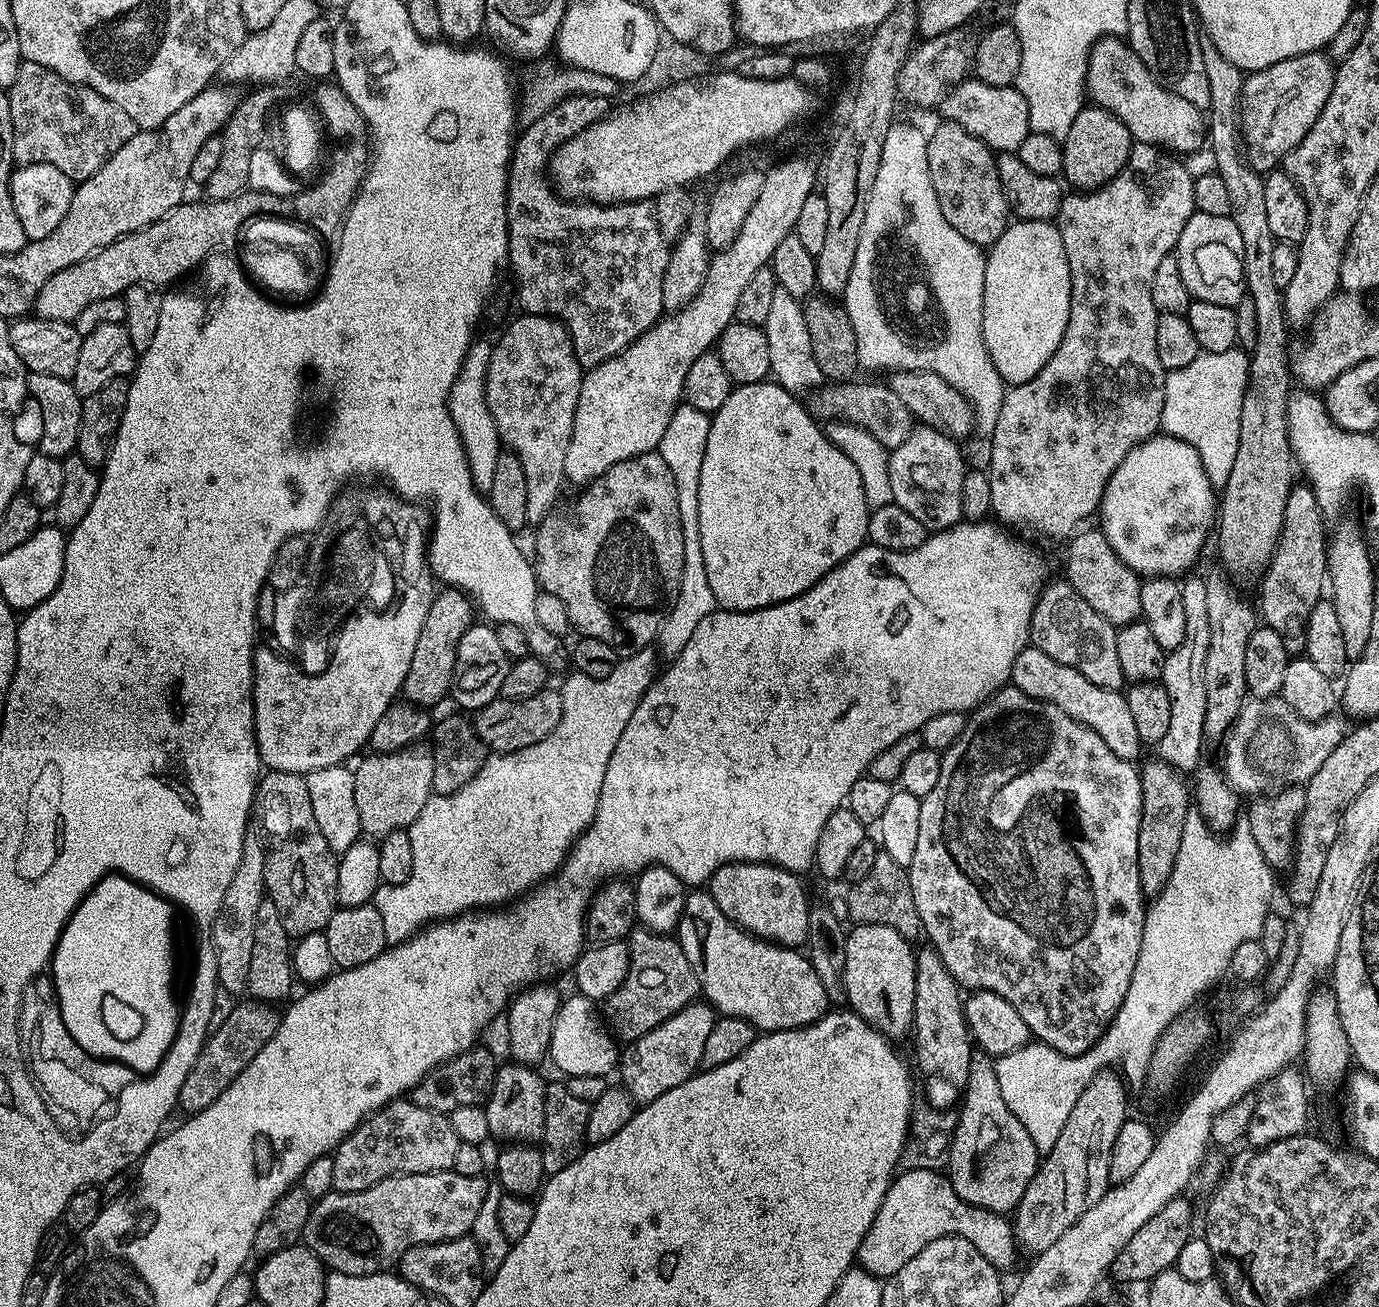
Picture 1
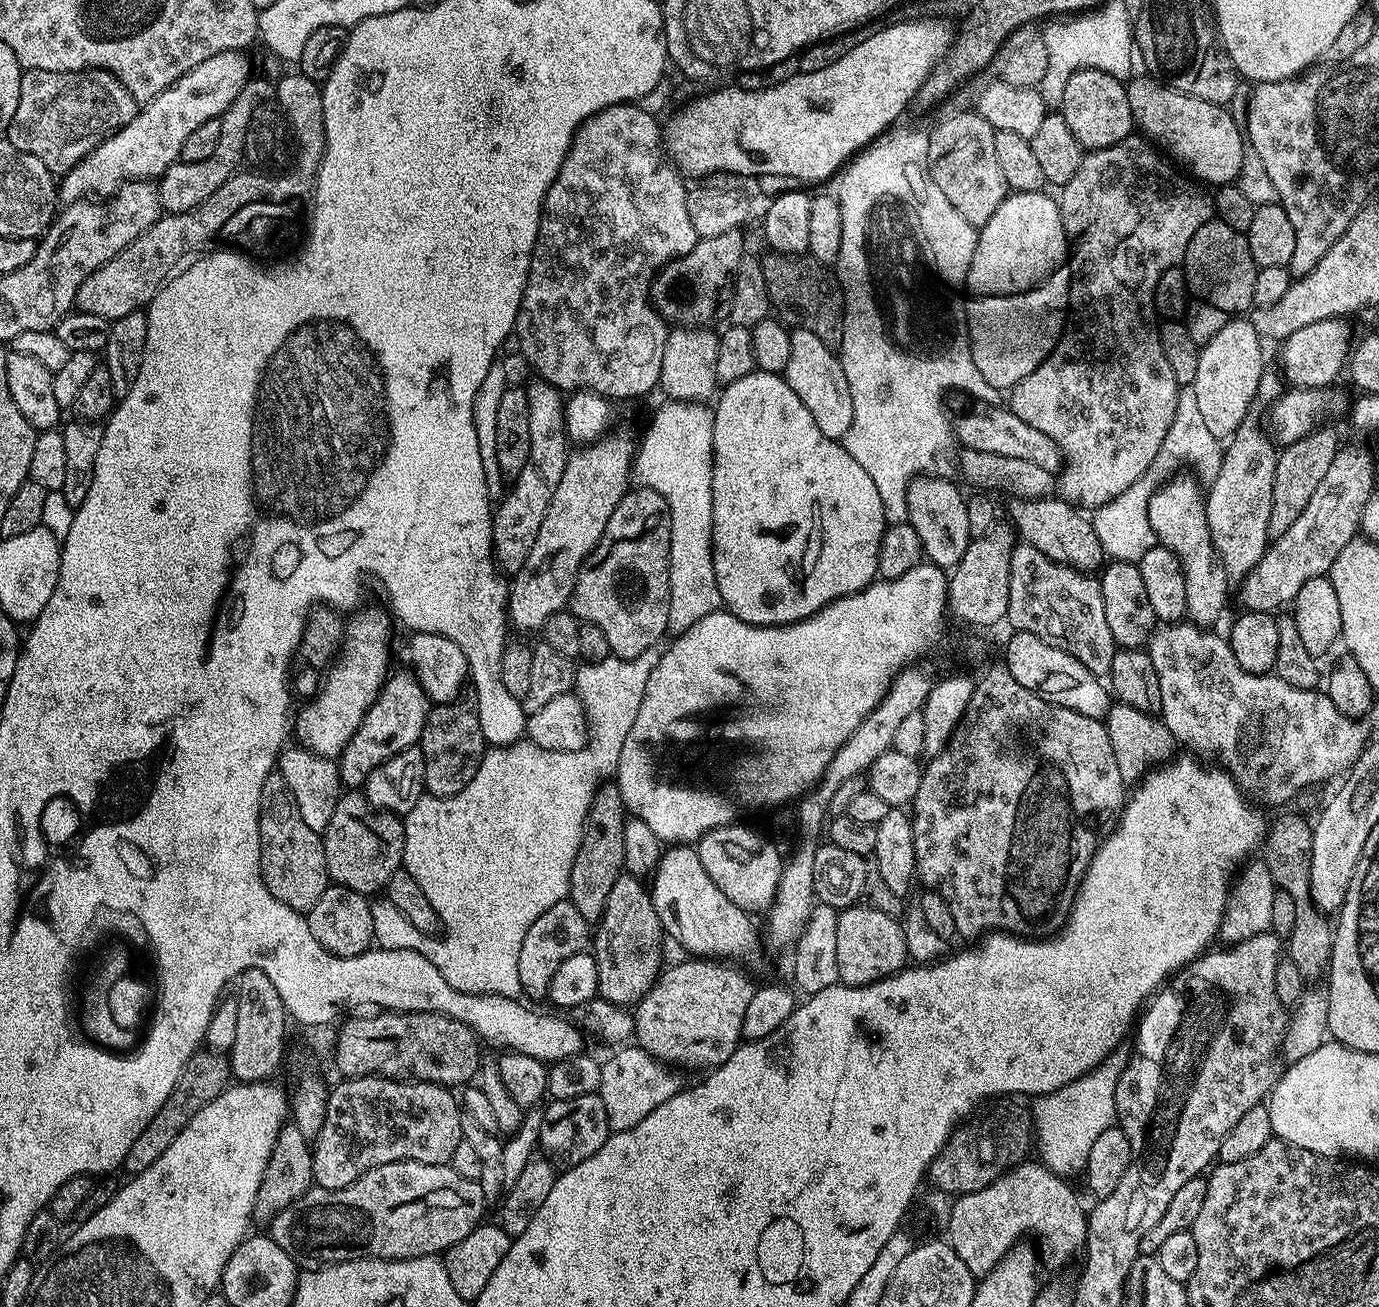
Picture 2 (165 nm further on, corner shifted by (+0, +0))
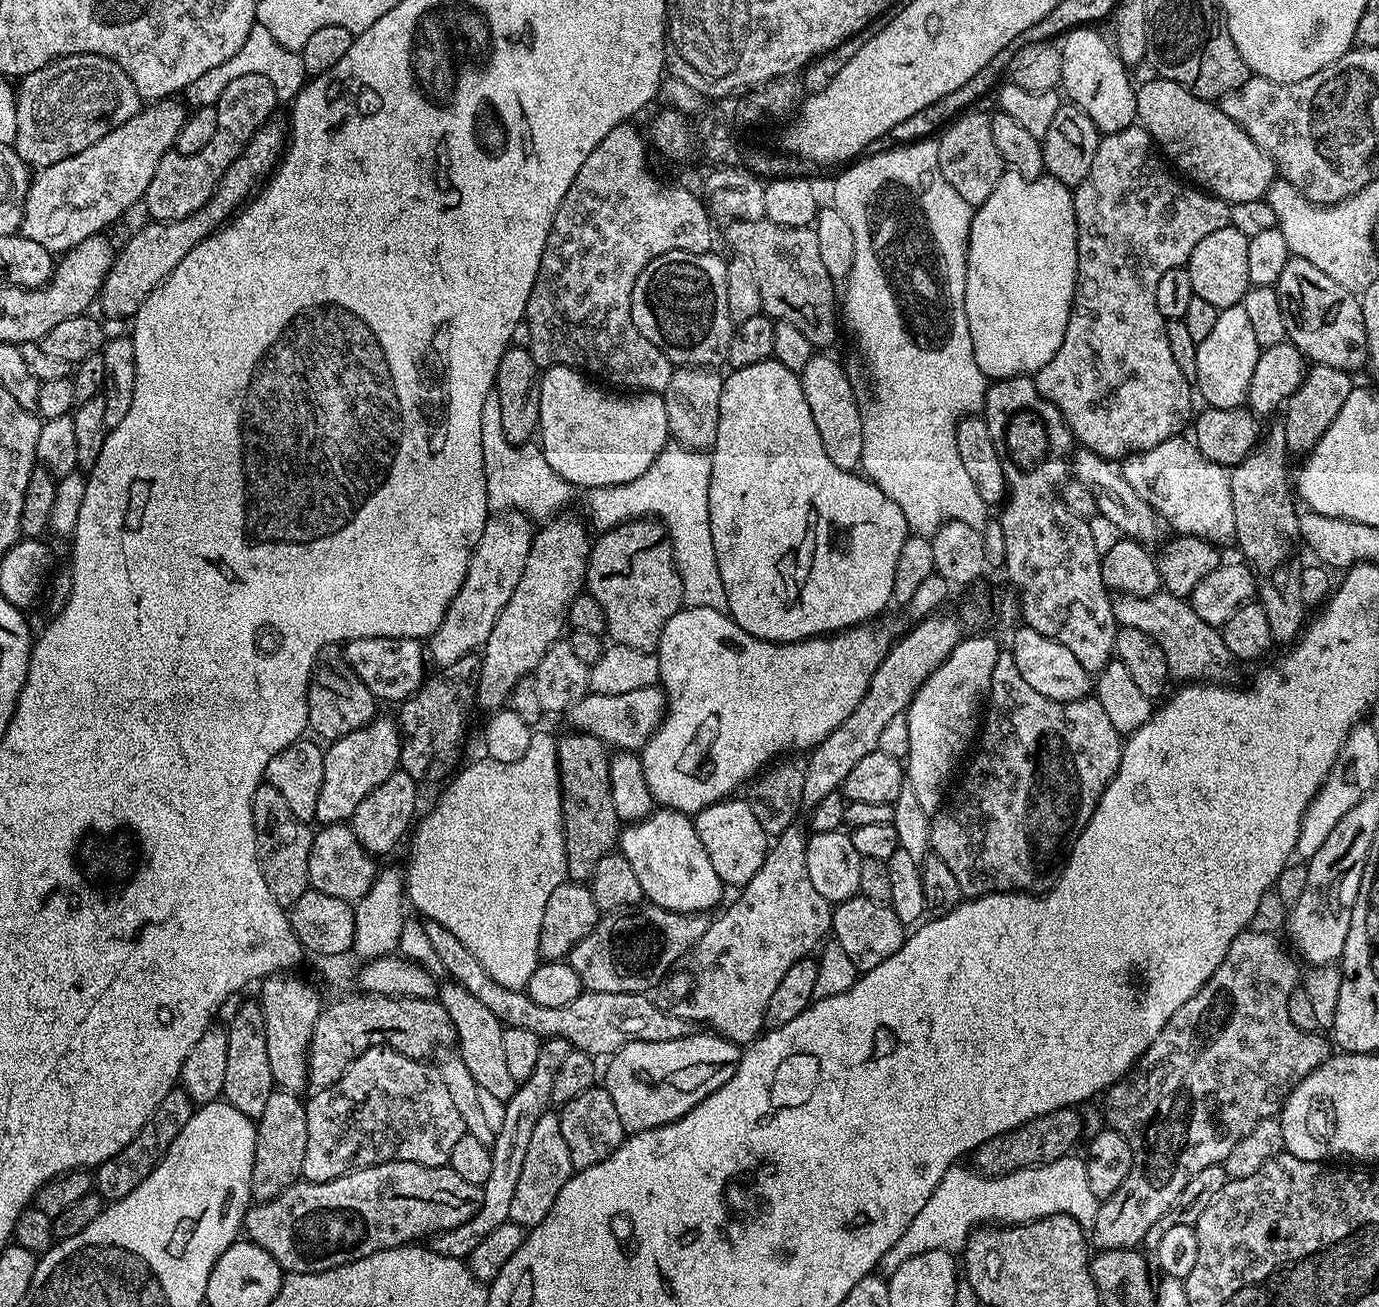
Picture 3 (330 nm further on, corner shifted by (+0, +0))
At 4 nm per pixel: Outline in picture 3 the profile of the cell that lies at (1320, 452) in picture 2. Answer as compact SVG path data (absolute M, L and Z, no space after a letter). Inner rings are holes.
M1312 364L1304 373L1304 381L1294 390L1282 412L1282 423L1286 430L1286 446L1289 453L1307 454L1330 430L1330 422L1338 418L1338 410L1346 406L1346 398L1350 398L1354 387L1353 377L1334 366Z

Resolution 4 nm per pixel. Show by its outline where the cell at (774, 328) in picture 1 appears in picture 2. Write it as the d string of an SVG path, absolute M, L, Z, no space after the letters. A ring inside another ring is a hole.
M797 326L791 329L790 356L783 370L785 382L798 394L802 406L810 410L818 430L826 434L826 438L843 441L848 433L850 422L854 416L853 403L850 402L850 386L846 386L846 374L840 365L840 357L833 349L827 348L808 328Z

